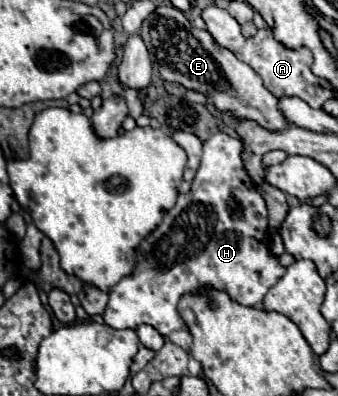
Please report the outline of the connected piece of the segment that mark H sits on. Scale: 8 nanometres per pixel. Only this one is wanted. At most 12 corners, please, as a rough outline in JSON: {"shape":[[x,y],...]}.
{"shape":[[242,139],[204,141],[190,193],[108,291],[114,329],[186,329],[184,293],[254,307],[286,269]]}

